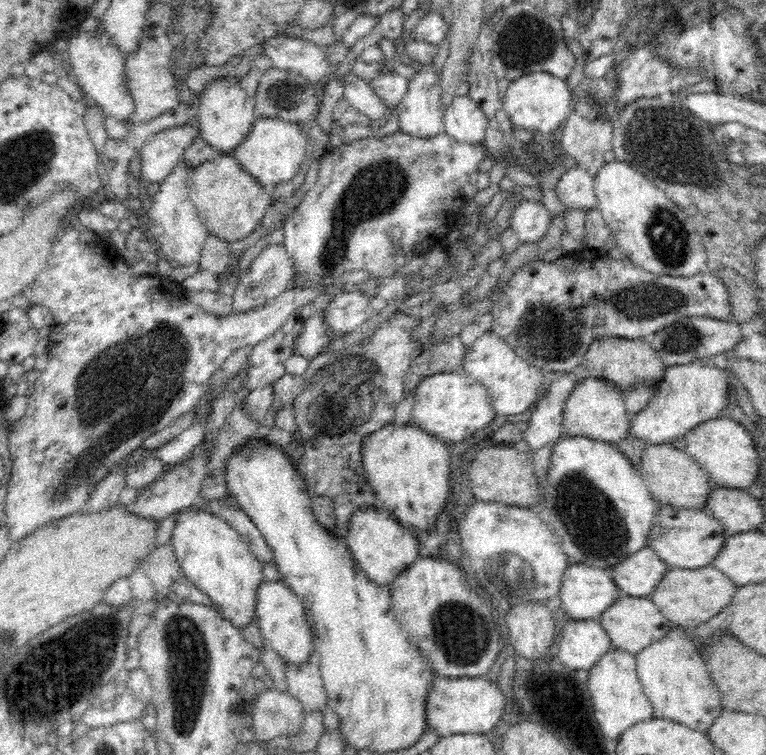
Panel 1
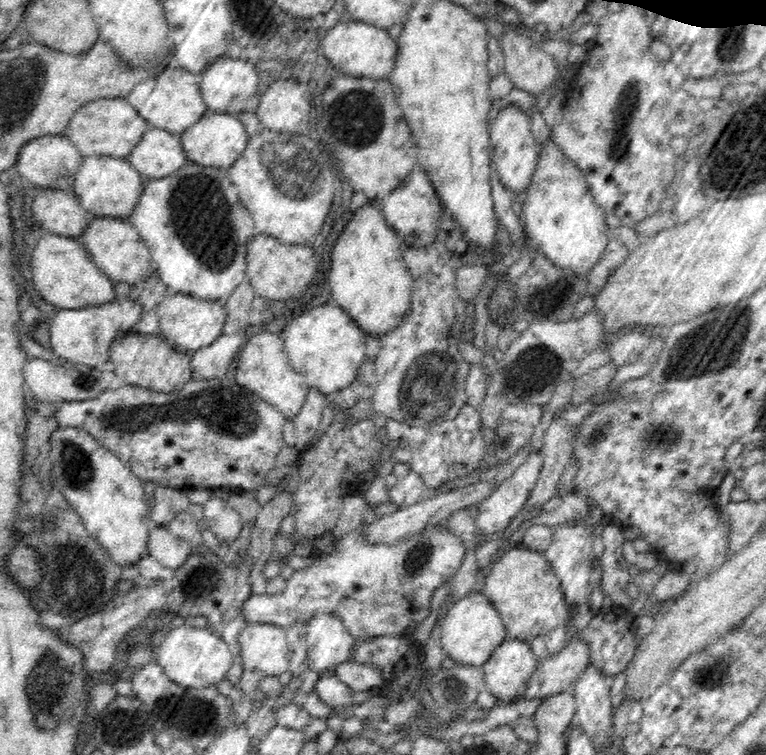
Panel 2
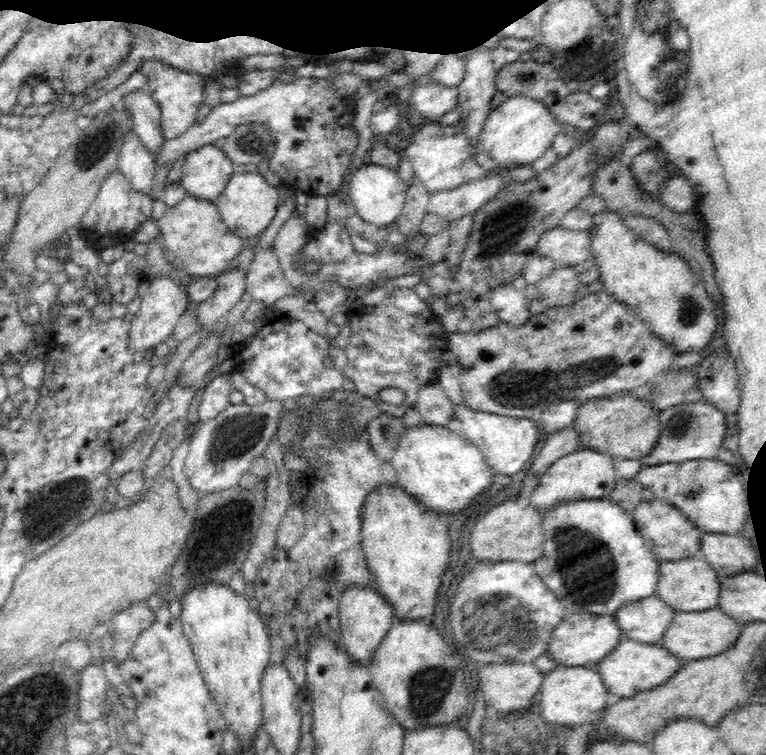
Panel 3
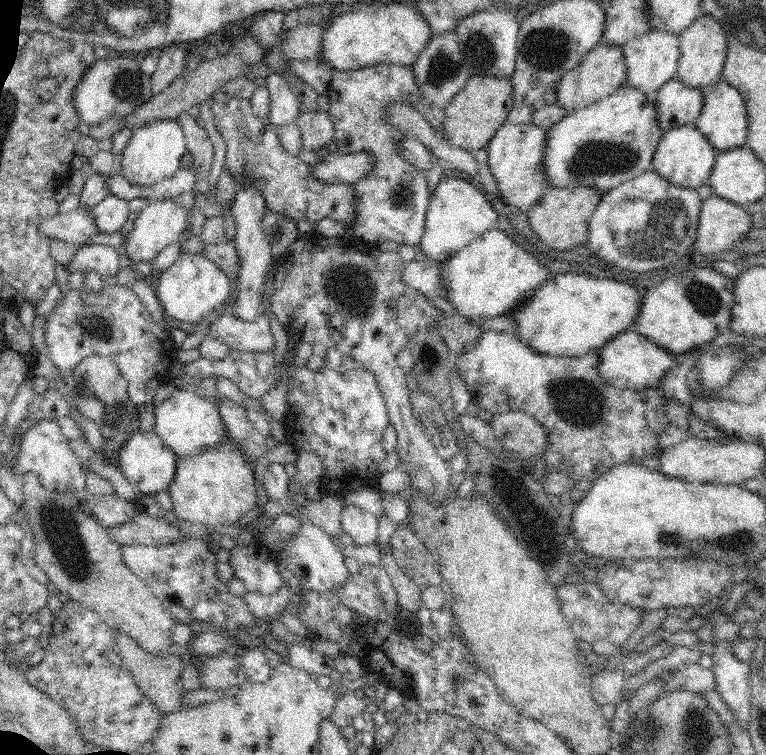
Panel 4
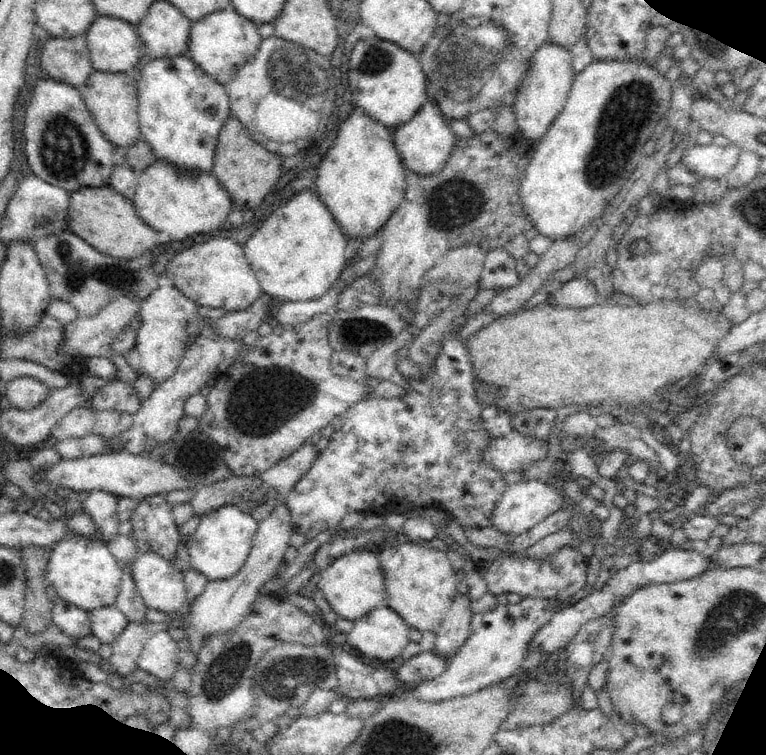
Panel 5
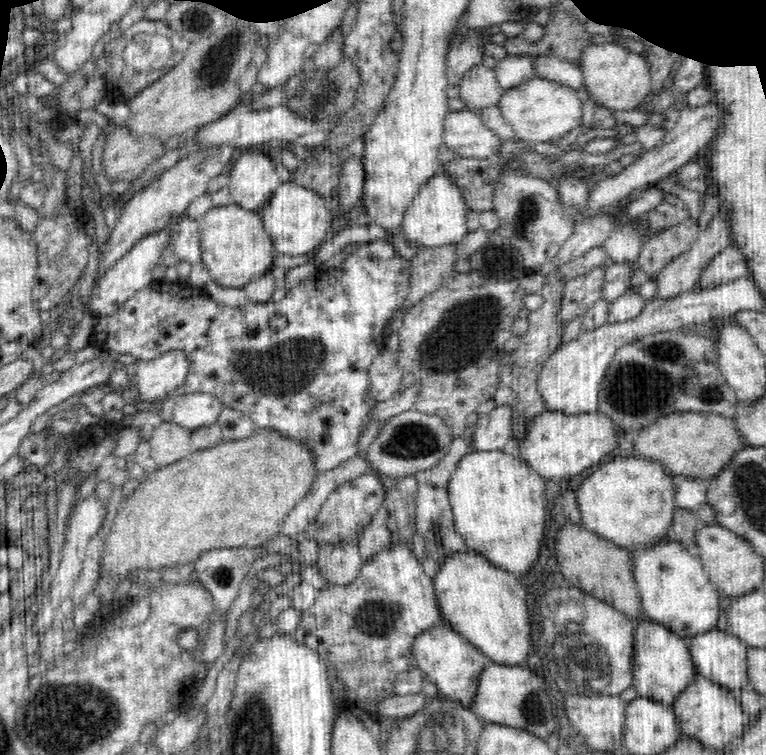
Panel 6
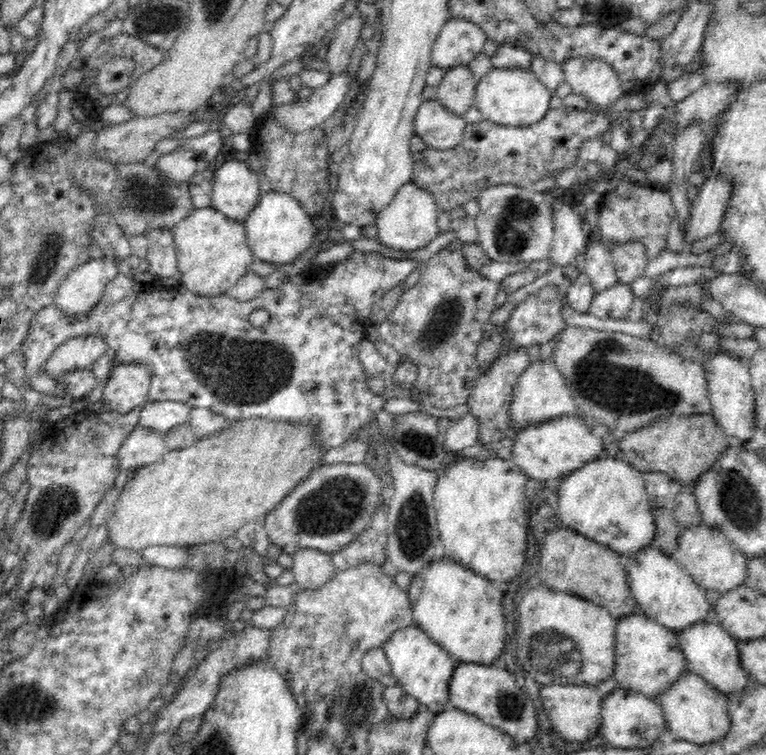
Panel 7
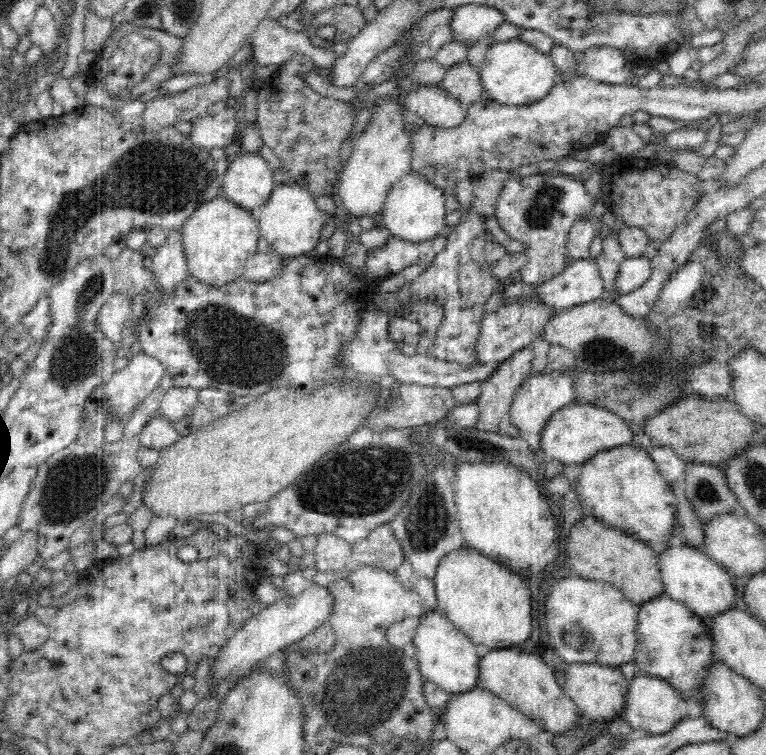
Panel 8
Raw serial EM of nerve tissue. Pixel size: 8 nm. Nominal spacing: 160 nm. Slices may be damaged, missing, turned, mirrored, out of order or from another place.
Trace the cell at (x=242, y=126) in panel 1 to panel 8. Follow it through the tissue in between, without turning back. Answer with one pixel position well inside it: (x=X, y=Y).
(x=248, y=182)

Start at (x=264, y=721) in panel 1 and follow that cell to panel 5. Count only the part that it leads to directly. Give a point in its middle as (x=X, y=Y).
(x=567, y=19)

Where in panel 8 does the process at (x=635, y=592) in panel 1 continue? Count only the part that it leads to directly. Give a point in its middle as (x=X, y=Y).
(x=743, y=643)

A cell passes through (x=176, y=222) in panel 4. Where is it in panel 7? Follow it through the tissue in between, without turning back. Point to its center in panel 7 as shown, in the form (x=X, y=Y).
(x=440, y=129)

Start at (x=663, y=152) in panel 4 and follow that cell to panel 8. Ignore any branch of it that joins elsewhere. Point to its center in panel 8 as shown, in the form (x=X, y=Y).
(x=674, y=643)

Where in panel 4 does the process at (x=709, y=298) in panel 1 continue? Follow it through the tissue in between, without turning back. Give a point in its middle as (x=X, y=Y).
(x=392, y=201)

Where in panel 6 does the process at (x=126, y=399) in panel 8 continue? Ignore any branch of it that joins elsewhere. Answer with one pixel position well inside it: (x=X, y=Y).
(x=154, y=379)

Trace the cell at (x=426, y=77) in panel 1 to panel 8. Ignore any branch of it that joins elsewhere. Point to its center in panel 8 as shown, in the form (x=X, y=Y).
(x=415, y=210)

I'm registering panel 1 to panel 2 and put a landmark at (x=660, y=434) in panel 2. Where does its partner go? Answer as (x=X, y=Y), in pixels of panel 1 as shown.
(x=115, y=383)

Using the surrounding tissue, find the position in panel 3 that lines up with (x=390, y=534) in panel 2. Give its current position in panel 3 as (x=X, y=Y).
(x=329, y=277)

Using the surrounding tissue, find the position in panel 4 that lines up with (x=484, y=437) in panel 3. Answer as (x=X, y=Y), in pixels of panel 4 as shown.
(x=444, y=235)

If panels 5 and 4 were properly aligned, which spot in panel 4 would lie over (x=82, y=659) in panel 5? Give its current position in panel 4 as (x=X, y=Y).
(x=72, y=186)

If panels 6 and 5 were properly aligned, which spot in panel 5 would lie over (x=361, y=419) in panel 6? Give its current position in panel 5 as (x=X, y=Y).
(x=381, y=368)

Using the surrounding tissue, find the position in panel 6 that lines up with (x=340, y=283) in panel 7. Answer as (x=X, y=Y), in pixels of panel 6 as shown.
(x=361, y=285)

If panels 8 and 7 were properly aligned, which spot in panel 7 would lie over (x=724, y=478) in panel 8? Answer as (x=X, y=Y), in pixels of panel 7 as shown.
(x=712, y=504)

